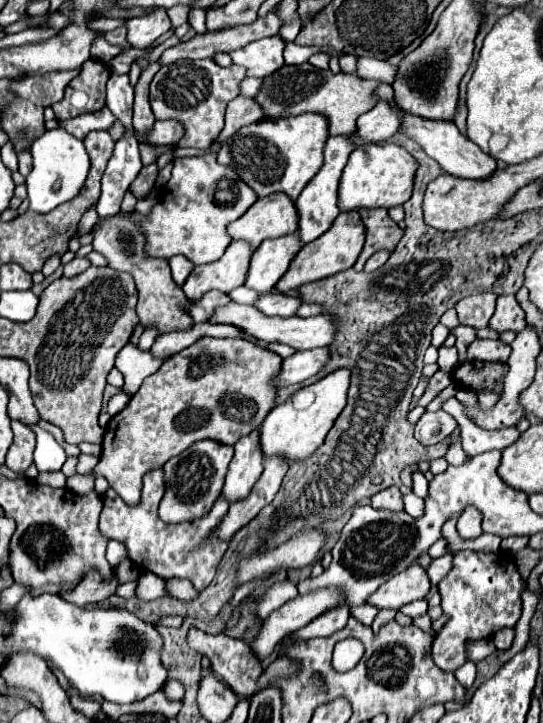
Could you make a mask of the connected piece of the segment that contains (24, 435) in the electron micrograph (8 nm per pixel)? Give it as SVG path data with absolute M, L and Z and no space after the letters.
M21 422L11 424L15 440L7 452L5 466L13 472L25 472L29 464L33 462L33 450L35 450L35 434L31 428L23 426Z

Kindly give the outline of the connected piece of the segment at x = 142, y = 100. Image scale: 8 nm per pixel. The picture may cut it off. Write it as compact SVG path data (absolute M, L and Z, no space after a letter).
M151 62L143 72L141 72L141 78L135 86L135 106L133 106L133 128L139 130L139 132L145 132L153 126L155 122L155 116L151 112L151 106L149 106L149 84L155 76L155 72L161 68L159 62Z

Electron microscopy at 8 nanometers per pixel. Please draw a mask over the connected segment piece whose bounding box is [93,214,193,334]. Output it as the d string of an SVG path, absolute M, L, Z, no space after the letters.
M121 214L101 220L103 226L97 228L93 232L95 240L93 240L93 248L97 252L101 252L107 260L109 266L119 270L119 272L129 272L135 278L137 284L137 294L139 294L139 302L137 302L137 314L143 326L157 326L159 334L165 332L173 332L173 330L187 330L191 328L193 320L191 316L183 310L185 302L185 294L183 290L173 282L171 278L171 270L167 260L157 260L157 258L147 258L143 254L143 240L141 234L135 230L135 226L129 220L123 220Z

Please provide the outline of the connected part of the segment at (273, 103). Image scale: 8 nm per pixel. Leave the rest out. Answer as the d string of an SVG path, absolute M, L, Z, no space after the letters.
M305 62L301 66L283 66L275 74L263 78L263 88L255 96L255 100L263 106L267 118L287 118L303 112L321 112L329 120L329 134L337 136L337 134L353 134L357 130L357 118L369 112L377 102L377 98L373 98L373 90L377 90L377 80L363 80L357 74L345 74L345 72L333 74L331 70L319 70L309 62Z

